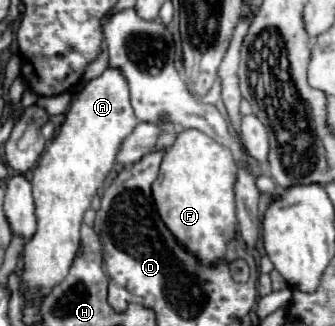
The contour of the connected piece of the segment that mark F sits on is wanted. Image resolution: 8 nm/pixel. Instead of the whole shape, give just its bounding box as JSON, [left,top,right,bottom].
[152,130,236,264]

